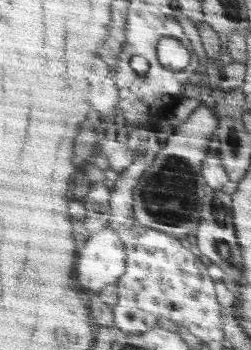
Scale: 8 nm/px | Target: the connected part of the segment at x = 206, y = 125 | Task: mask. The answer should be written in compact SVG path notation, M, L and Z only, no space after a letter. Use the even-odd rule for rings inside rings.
M201 85L201 96L203 105L172 132L168 141L163 145L163 150L157 156L155 163L148 169L150 176L144 176L140 182L142 186L142 198L136 198L135 213L142 224L148 224L149 228L160 228L161 232L172 234L176 238L189 235L192 231L197 231L200 222L190 222L190 220L200 220L204 201L214 188L212 188L206 177L203 175L204 160L210 154L210 147L213 137L221 132L222 121L212 112L212 108L204 103L212 96L209 87ZM168 222L180 222L182 225L170 225Z

